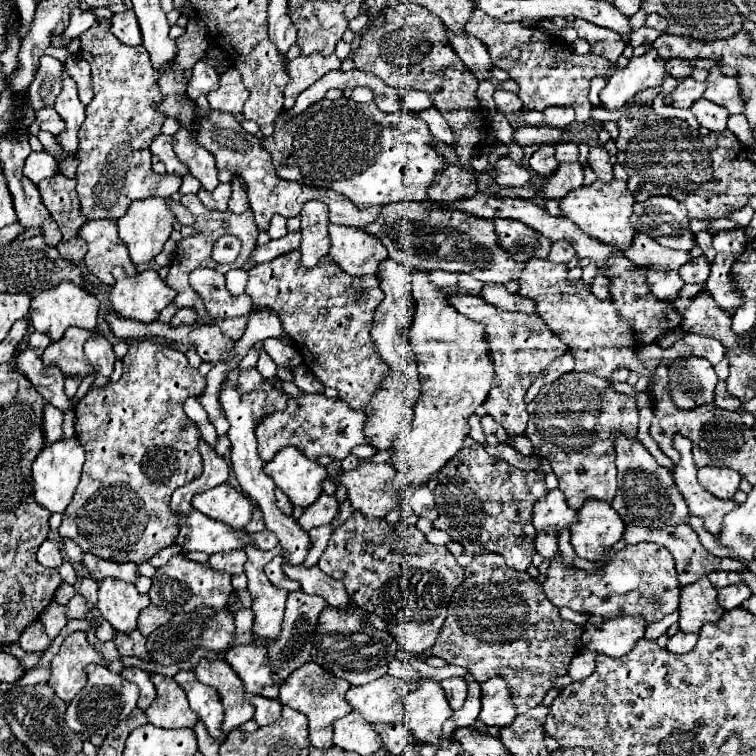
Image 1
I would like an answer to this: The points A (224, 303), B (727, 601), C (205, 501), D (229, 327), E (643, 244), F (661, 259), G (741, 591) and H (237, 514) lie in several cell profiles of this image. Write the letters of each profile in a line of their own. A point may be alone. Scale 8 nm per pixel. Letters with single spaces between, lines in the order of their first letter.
A
B G
C H
D
E F

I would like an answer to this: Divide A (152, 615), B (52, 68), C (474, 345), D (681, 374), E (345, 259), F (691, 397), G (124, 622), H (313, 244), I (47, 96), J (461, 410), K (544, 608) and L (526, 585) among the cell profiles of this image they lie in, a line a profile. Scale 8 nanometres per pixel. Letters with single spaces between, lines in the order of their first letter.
A
B I
C J
D F
E
G
H
K L

